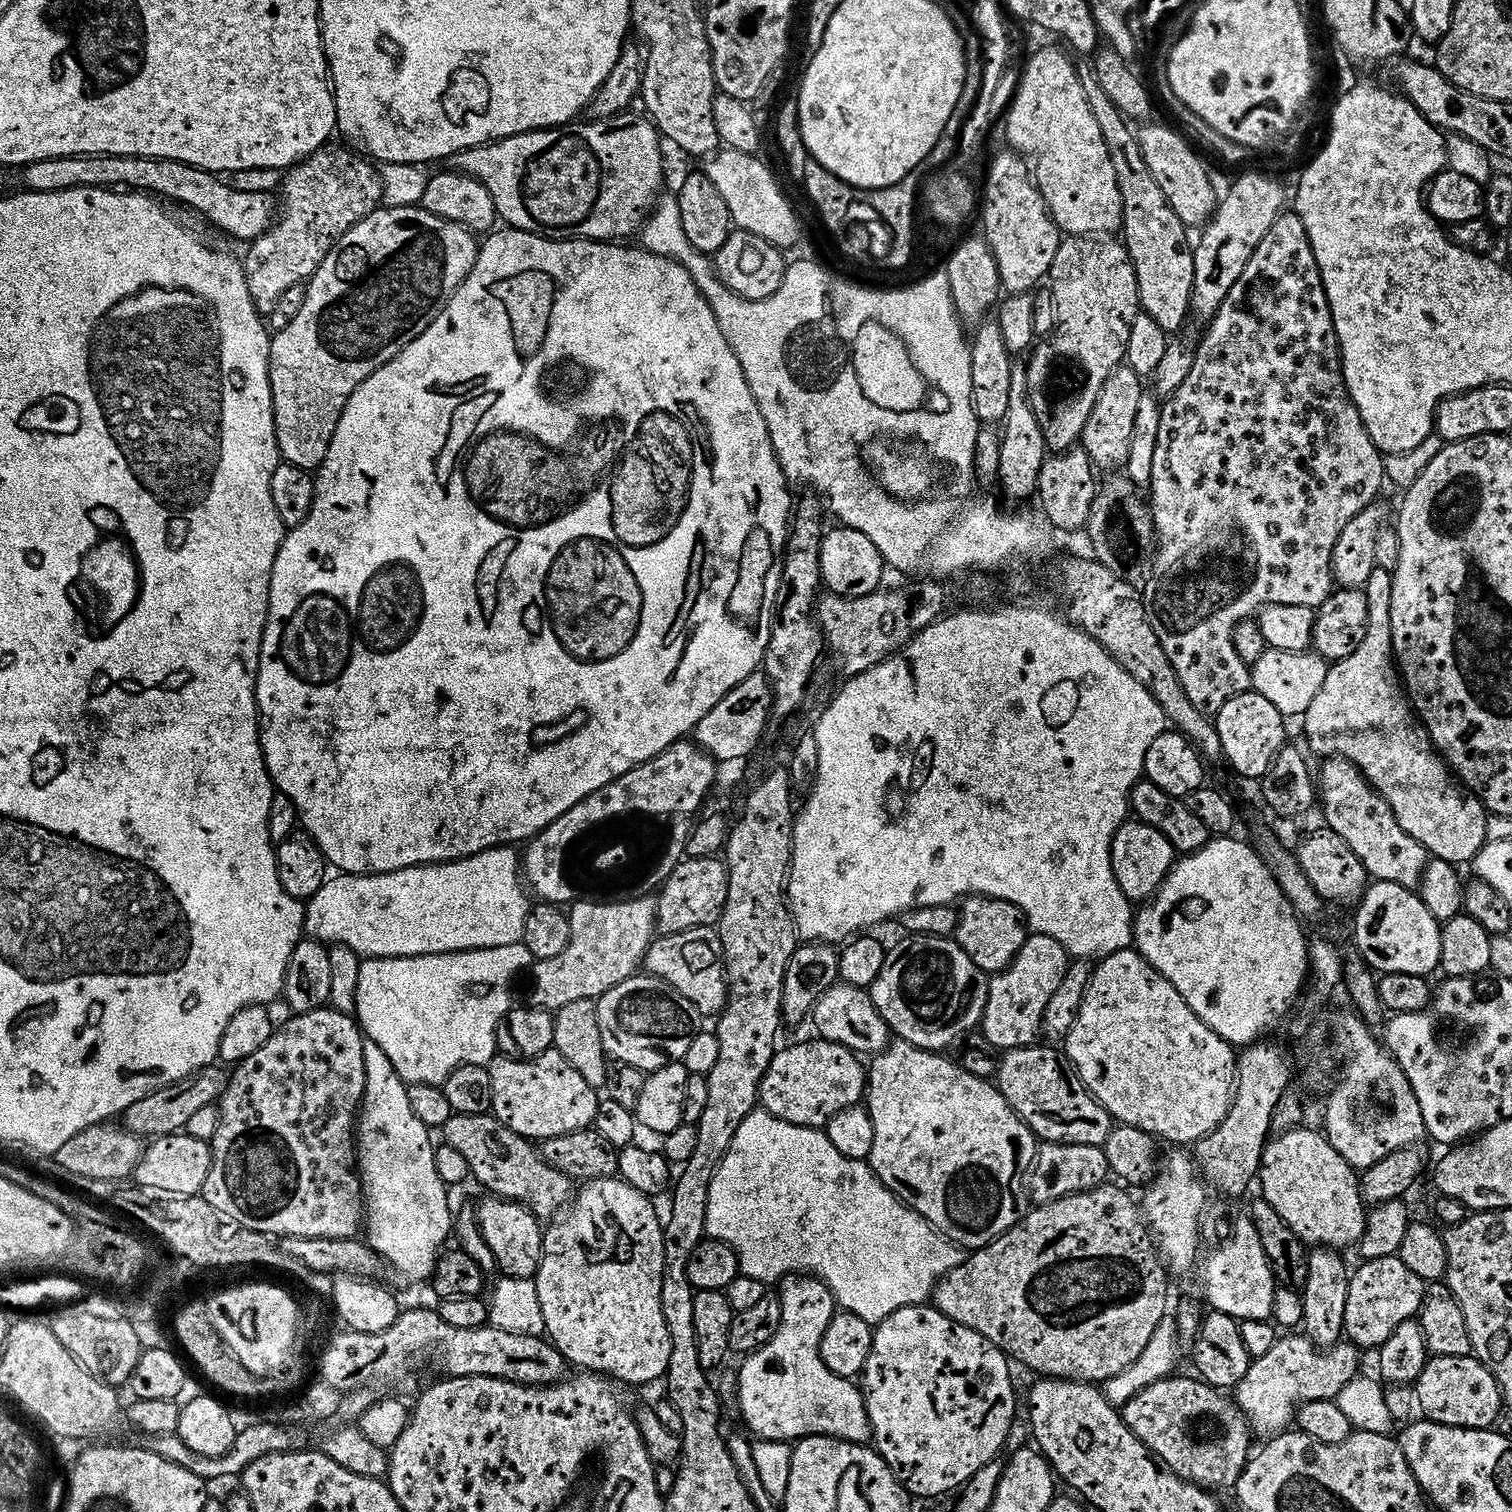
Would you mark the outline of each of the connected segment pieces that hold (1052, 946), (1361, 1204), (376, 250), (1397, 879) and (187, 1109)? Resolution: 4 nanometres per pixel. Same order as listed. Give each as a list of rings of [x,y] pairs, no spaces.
[[[1039,934],[1029,935],[1025,939],[1024,945],[1017,952],[1016,959],[1007,968],[995,973],[989,979],[992,981],[987,981],[988,1001],[984,1007],[984,1019],[982,1021],[985,1038],[994,1047],[1000,1048],[999,1050],[1011,1050],[1031,1045],[1035,1041],[1032,1039],[1035,1038],[1040,1024],[1042,1028],[1045,1023],[1048,1007],[1050,1006],[1050,998],[1054,998],[1054,994],[1058,994],[1058,986],[1062,986],[1069,967],[1070,957],[1068,953],[1065,952],[1061,944],[1054,942],[1054,938]]]
[[[1299,1126],[1269,1139],[1258,1180],[1264,1183],[1263,1199],[1305,1245],[1331,1247],[1334,1240],[1351,1247],[1365,1235],[1368,1210],[1361,1193],[1361,1177],[1334,1150],[1323,1131]]]
[[[381,206],[371,212],[362,222],[358,222],[345,236],[341,236],[338,244],[339,251],[333,250],[322,262],[322,266],[316,271],[316,275],[307,281],[305,302],[297,317],[284,329],[275,333],[272,341],[272,369],[270,370],[270,382],[272,383],[272,397],[274,398],[274,418],[276,419],[276,437],[280,447],[281,457],[287,463],[305,470],[316,470],[328,453],[328,444],[332,441],[332,435],[336,424],[340,420],[340,414],[344,411],[348,398],[356,387],[373,371],[374,364],[371,360],[379,354],[383,348],[388,348],[436,299],[444,288],[444,251],[448,244],[468,244],[474,240],[473,233],[461,224],[449,224],[441,216],[428,212],[422,206]]]
[[[1336,734],[1331,737],[1332,744],[1324,748],[1329,760],[1324,760],[1318,768],[1318,796],[1321,807],[1324,806],[1325,825],[1330,827],[1338,836],[1346,840],[1350,850],[1360,858],[1365,866],[1369,877],[1375,881],[1388,881],[1403,886],[1403,888],[1417,889],[1421,881],[1424,880],[1430,866],[1430,853],[1424,844],[1418,842],[1416,838],[1411,838],[1400,826],[1398,826],[1396,815],[1390,810],[1390,806],[1385,802],[1371,783],[1366,779],[1365,773],[1352,760],[1344,760],[1344,756],[1357,755],[1358,740],[1352,734]]]
[[[209,1066],[184,1088],[181,1085],[167,1085],[149,1093],[138,1102],[131,1104],[122,1114],[125,1131],[141,1138],[163,1138],[181,1133],[187,1122],[198,1111],[215,1105],[227,1091],[229,1086],[229,1071],[220,1069],[220,1066]]]

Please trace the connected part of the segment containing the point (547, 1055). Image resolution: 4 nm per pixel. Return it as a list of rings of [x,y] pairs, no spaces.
[[[549,1050],[541,1052],[535,1058],[519,1058],[520,1060],[500,1059],[493,1059],[488,1073],[492,1079],[492,1095],[495,1103],[497,1105],[500,1103],[512,1115],[513,1122],[511,1121],[510,1127],[513,1133],[531,1138],[533,1141],[552,1142],[555,1141],[552,1140],[555,1136],[556,1139],[562,1138],[571,1132],[582,1132],[595,1125],[601,1097],[597,1089],[592,1088],[590,1082],[586,1082],[586,1078],[582,1078],[582,1074],[578,1074],[578,1070],[570,1066],[570,1062],[566,1062],[566,1058],[562,1058],[560,1052]]]

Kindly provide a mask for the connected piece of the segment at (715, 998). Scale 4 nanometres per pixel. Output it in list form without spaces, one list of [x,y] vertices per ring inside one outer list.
[[[715,927],[692,928],[678,936],[657,939],[644,960],[644,968],[647,975],[663,978],[668,984],[673,984],[683,996],[690,998],[697,1013],[704,1015],[705,1012],[706,1015],[715,1017],[729,1001],[724,944]]]

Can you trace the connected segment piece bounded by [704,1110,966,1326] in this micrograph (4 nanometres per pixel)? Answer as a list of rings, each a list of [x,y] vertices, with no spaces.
[[[754,1110],[738,1126],[734,1138],[728,1147],[724,1159],[715,1165],[712,1180],[707,1181],[707,1208],[705,1210],[704,1232],[707,1239],[712,1242],[726,1244],[736,1249],[740,1257],[740,1270],[750,1279],[761,1280],[762,1283],[771,1285],[772,1280],[777,1282],[791,1277],[793,1274],[815,1274],[832,1289],[837,1305],[841,1309],[853,1312],[868,1324],[878,1326],[890,1314],[903,1308],[924,1306],[933,1299],[936,1283],[946,1275],[965,1263],[966,1256],[957,1245],[953,1244],[946,1236],[941,1236],[919,1212],[906,1206],[905,1201],[893,1192],[879,1176],[871,1163],[862,1160],[851,1160],[830,1142],[827,1131],[818,1128],[803,1128],[785,1120],[779,1120],[763,1110]]]

